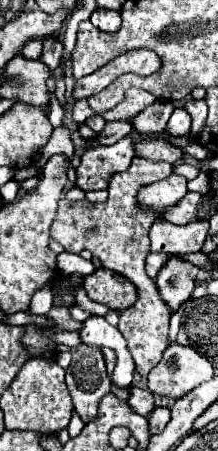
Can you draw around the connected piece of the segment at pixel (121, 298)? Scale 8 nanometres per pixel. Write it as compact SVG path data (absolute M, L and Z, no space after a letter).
M99 268L89 276L83 276L83 288L93 302L105 304L113 310L125 310L137 300L135 286L121 274L107 268Z

